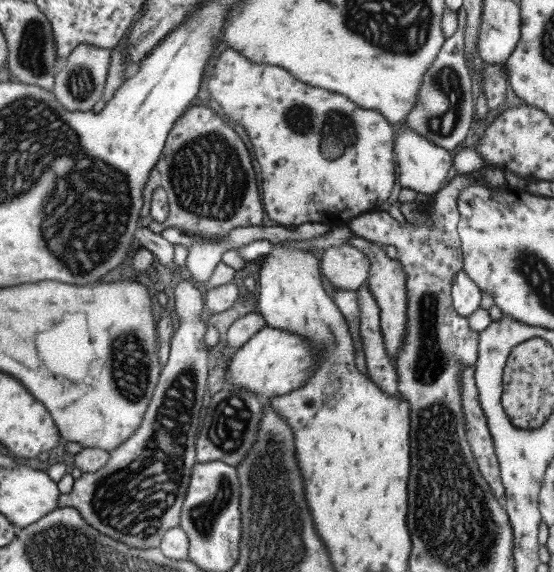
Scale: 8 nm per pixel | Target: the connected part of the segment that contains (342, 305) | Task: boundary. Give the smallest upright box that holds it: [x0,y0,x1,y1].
[332,288,367,375]

